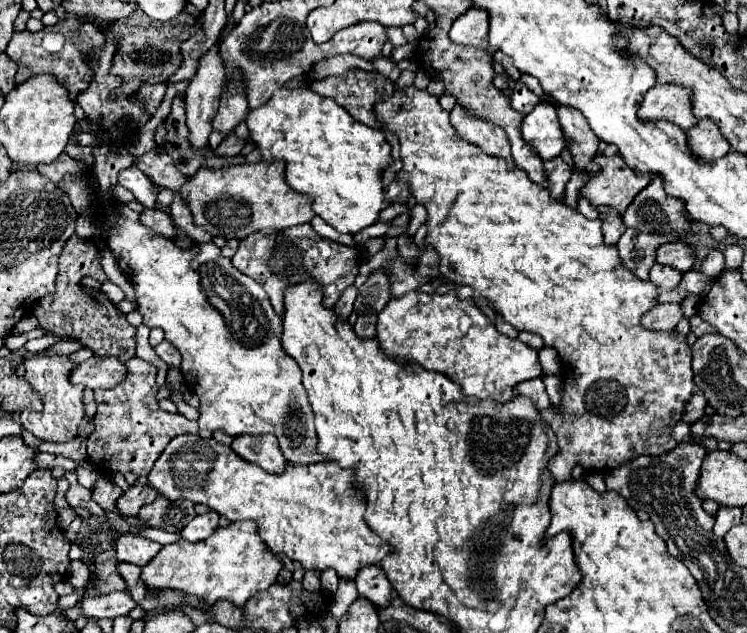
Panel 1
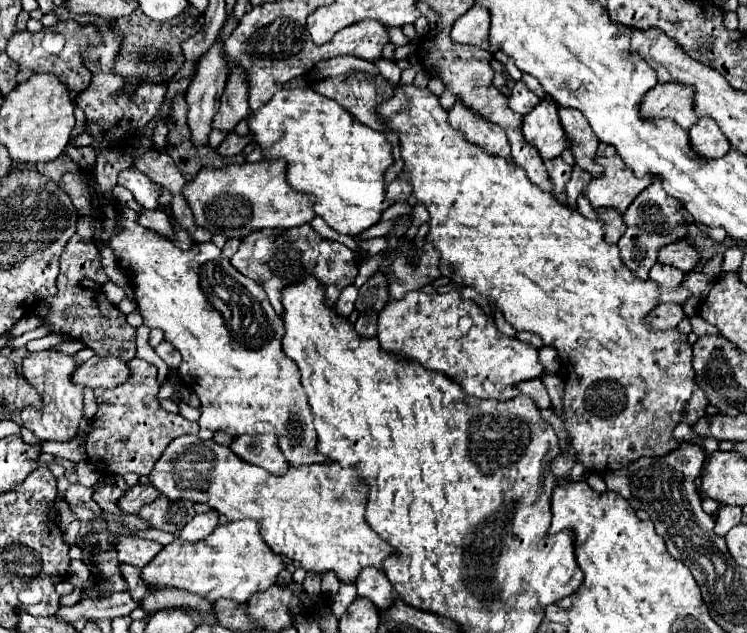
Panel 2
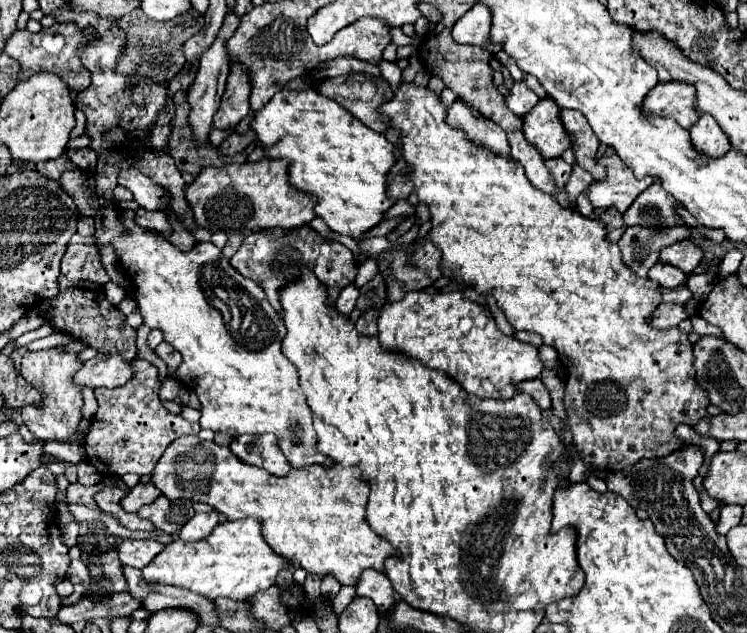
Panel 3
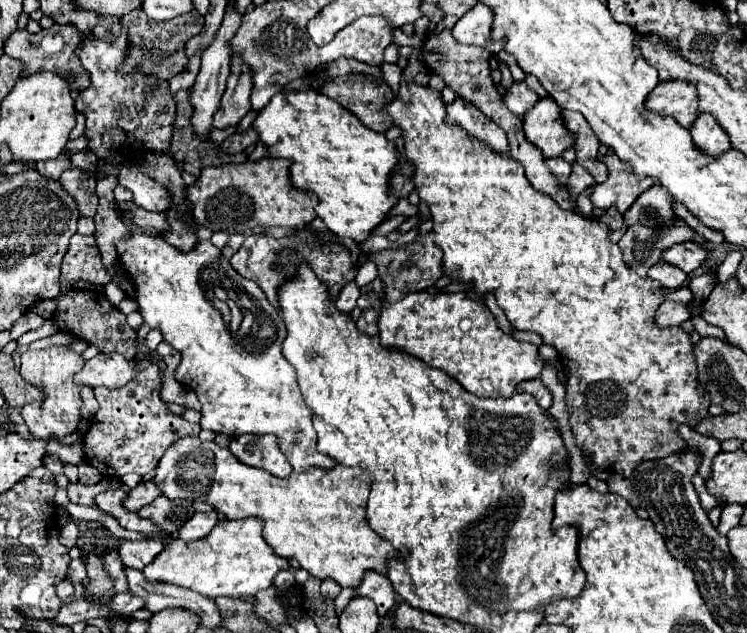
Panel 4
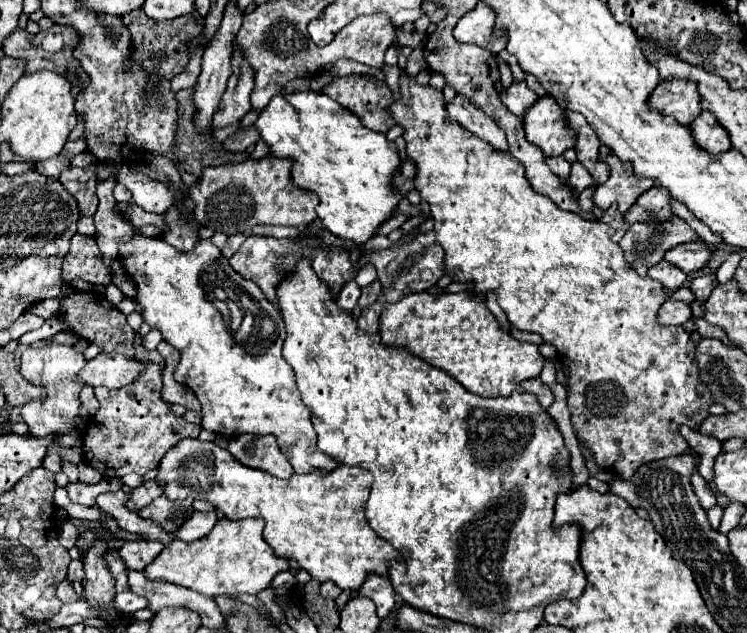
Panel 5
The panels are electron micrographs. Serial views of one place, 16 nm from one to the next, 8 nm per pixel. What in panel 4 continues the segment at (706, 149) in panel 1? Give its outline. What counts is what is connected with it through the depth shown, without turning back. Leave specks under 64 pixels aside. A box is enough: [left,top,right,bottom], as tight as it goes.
[690,116,730,156]

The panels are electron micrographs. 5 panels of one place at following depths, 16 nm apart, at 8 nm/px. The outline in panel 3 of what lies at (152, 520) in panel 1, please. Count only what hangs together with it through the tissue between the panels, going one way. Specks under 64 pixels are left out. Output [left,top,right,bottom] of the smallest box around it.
[138,496,194,534]

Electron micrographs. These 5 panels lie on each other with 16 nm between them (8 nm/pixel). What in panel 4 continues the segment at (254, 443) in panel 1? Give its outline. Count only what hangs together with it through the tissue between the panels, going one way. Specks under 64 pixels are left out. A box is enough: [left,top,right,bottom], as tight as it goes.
[230,434,288,476]

